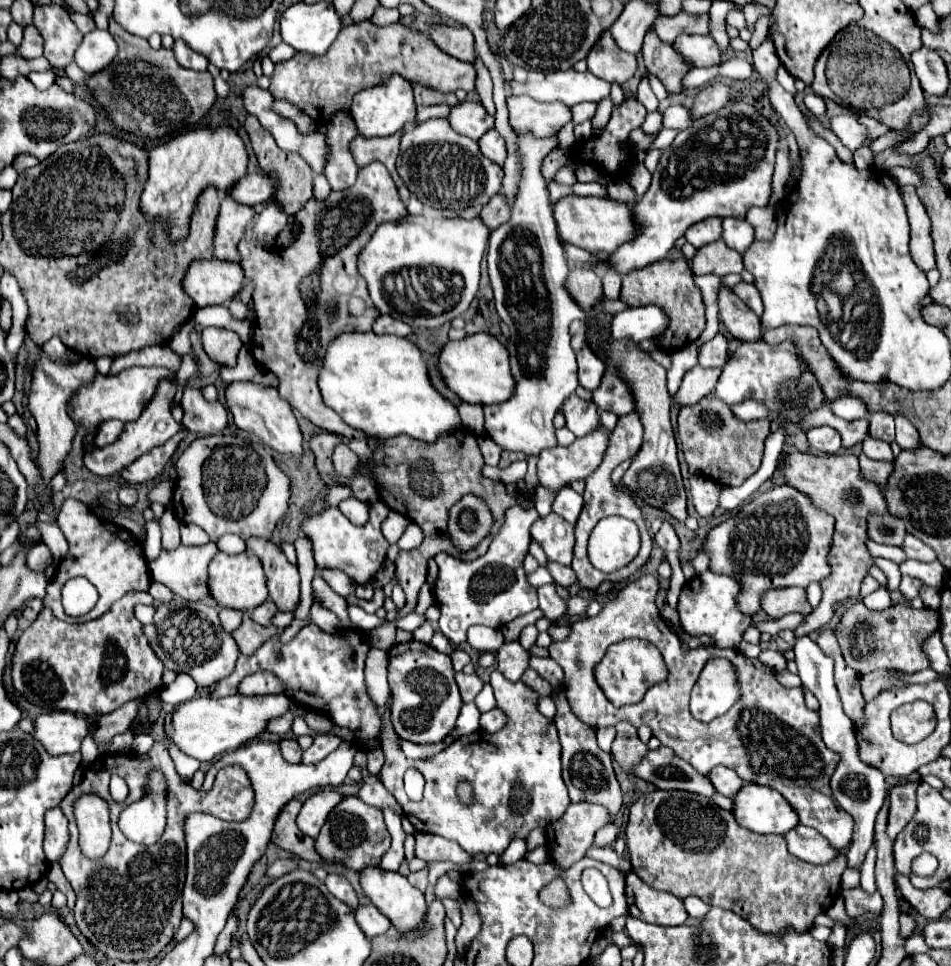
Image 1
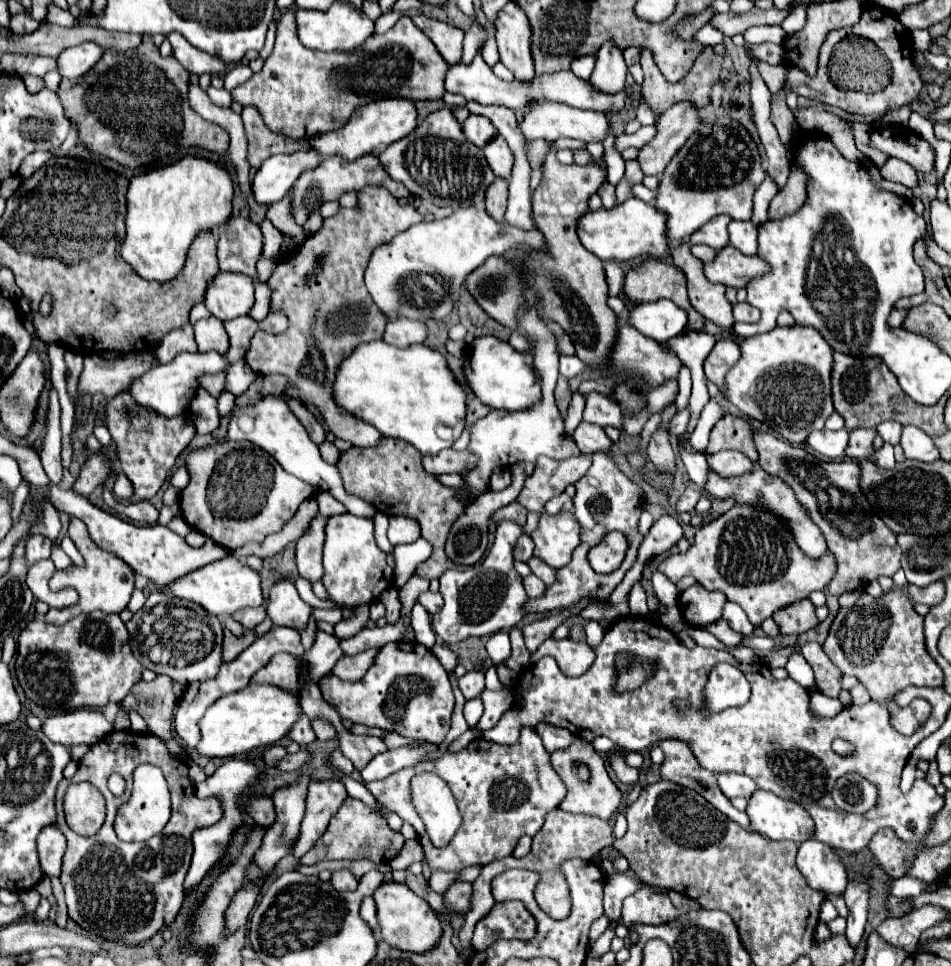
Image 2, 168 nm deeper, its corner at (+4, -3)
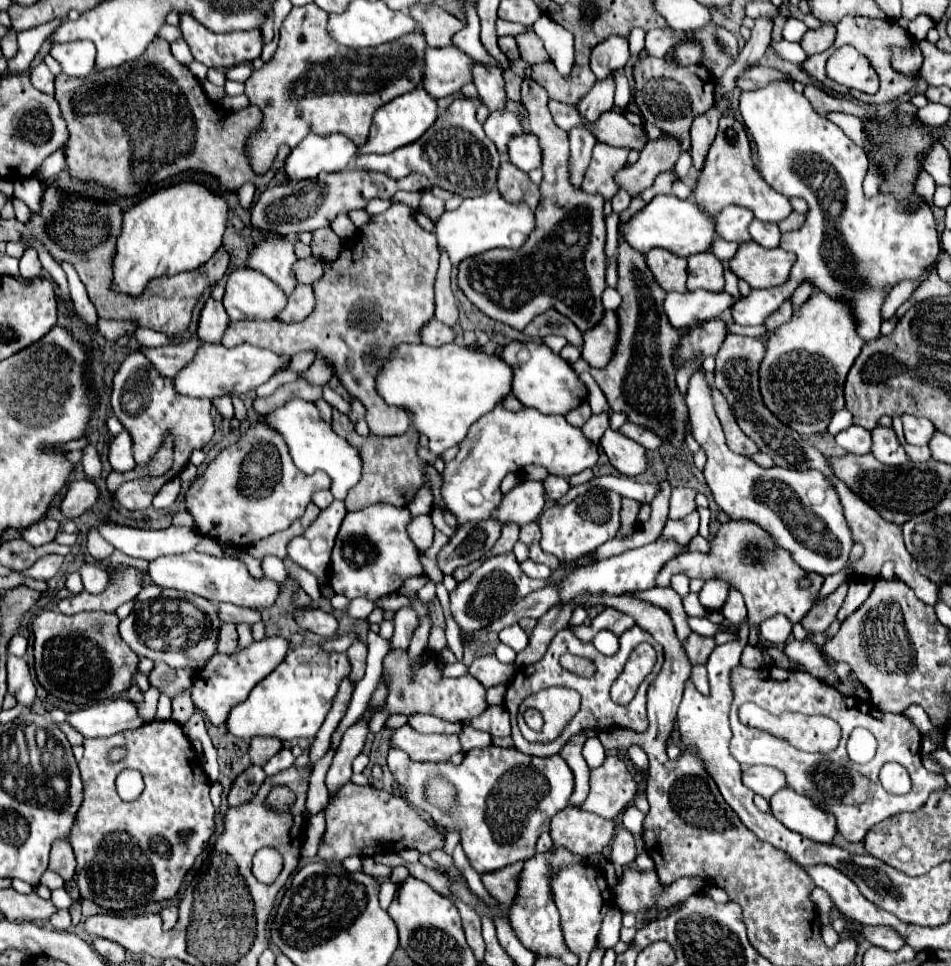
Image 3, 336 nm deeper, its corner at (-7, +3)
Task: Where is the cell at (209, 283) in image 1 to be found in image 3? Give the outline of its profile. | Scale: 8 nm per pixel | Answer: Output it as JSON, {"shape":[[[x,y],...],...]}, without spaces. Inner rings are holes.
{"shape":[[[237,268],[229,274],[223,306],[231,320],[271,320],[287,304],[287,296],[267,276]]]}

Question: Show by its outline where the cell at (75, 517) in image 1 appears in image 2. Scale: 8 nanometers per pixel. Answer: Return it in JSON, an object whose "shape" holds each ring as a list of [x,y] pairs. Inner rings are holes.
{"shape":[[[70,518],[68,536],[76,544],[78,552],[84,556],[86,566],[72,566],[72,568],[68,568],[68,572],[56,572],[50,580],[50,590],[56,592],[56,590],[62,590],[62,588],[70,586],[78,592],[78,602],[74,606],[68,606],[68,608],[58,608],[58,610],[50,608],[44,616],[44,620],[50,622],[50,624],[66,624],[72,616],[84,614],[84,612],[94,612],[94,610],[116,612],[116,614],[122,612],[128,606],[132,590],[134,590],[134,572],[132,572],[132,568],[128,568],[128,564],[124,564],[120,558],[112,556],[110,552],[100,550],[90,538],[82,520]]]}

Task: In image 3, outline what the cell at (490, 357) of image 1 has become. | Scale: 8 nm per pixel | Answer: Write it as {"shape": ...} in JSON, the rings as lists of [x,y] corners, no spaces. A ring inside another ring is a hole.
{"shape":[[[509,342],[497,350],[499,358],[513,370],[511,394],[527,408],[535,408],[543,414],[567,414],[571,408],[585,400],[587,390],[579,376],[571,370],[559,354],[553,354],[545,344],[539,342]]]}

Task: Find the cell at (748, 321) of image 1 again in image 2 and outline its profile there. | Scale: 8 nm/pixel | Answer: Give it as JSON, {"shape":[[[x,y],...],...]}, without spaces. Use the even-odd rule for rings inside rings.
{"shape":[[[680,244],[672,250],[674,266],[680,268],[688,282],[688,298],[690,304],[706,318],[712,320],[720,328],[732,328],[732,306],[724,298],[724,286],[712,284],[704,276],[704,264],[692,256],[690,248],[686,244]]]}

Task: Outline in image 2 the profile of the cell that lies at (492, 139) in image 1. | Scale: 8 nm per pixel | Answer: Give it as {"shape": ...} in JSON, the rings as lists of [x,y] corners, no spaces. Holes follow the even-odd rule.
{"shape":[[[496,136],[486,148],[484,148],[486,160],[490,164],[490,168],[494,170],[496,176],[508,180],[512,174],[512,166],[514,166],[514,154],[508,148],[506,140],[502,136]]]}

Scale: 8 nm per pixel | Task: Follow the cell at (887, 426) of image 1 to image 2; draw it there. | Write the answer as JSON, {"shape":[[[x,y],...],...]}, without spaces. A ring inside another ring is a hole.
{"shape":[[[888,420],[888,422],[882,422],[876,430],[878,430],[878,434],[884,438],[884,442],[890,442],[892,446],[900,444],[902,424],[898,424],[898,422],[894,422],[894,420]]]}

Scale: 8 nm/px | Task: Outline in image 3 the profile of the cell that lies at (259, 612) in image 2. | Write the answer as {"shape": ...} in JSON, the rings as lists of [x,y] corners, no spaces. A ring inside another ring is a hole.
{"shape":[[[219,604],[219,616],[225,622],[245,622],[245,624],[255,624],[261,620],[261,612],[259,610],[251,610],[251,608],[241,608],[235,604]]]}

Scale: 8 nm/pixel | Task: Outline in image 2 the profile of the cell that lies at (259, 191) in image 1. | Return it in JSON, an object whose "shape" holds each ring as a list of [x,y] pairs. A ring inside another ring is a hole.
{"shape":[[[310,148],[308,152],[300,150],[300,152],[292,152],[292,154],[270,156],[256,172],[256,178],[252,184],[256,202],[274,204],[274,202],[282,200],[290,192],[290,188],[294,186],[298,176],[306,170],[316,168],[320,164],[320,160],[322,160],[322,156],[314,148]]]}

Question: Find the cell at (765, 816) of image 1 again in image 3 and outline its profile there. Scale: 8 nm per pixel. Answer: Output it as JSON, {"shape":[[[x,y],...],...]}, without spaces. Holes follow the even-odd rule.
{"shape":[[[791,788],[779,790],[769,798],[771,814],[783,822],[793,832],[803,834],[815,842],[831,842],[837,834],[835,818],[829,812],[823,812],[807,796],[793,792]]]}

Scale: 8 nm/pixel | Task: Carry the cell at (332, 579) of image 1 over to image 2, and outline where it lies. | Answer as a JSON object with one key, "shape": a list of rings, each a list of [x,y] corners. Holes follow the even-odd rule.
{"shape":[[[314,516],[308,532],[296,542],[296,566],[302,578],[308,582],[318,582],[324,574],[322,570],[322,546],[324,546],[326,518]]]}

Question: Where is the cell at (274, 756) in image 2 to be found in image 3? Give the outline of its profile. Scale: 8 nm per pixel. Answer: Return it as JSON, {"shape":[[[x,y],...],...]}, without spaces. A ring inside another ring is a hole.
{"shape":[[[253,738],[251,746],[249,746],[251,762],[257,766],[265,766],[267,760],[273,758],[275,754],[279,754],[281,748],[283,748],[283,744],[277,738]]]}

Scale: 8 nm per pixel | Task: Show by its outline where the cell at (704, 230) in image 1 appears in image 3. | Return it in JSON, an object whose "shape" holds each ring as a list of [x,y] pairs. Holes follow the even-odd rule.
{"shape":[[[727,206],[723,212],[719,212],[713,222],[715,222],[715,232],[717,236],[731,240],[731,242],[747,242],[751,240],[747,226],[753,220],[751,210],[745,210],[741,206]]]}

